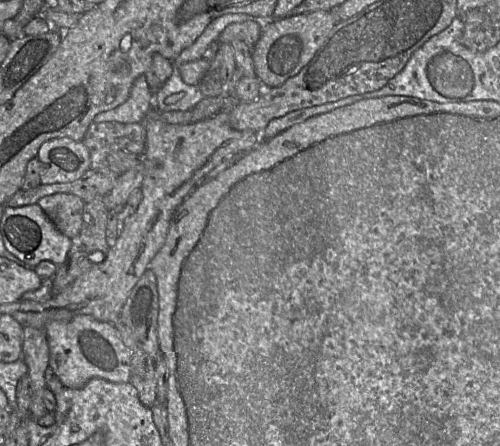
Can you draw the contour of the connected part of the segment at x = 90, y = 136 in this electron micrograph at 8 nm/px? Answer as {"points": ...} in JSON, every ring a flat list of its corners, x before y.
{"points":[[92,122,82,140,89,151,90,168,109,168,107,157,123,151,142,157,146,149,143,123]]}

